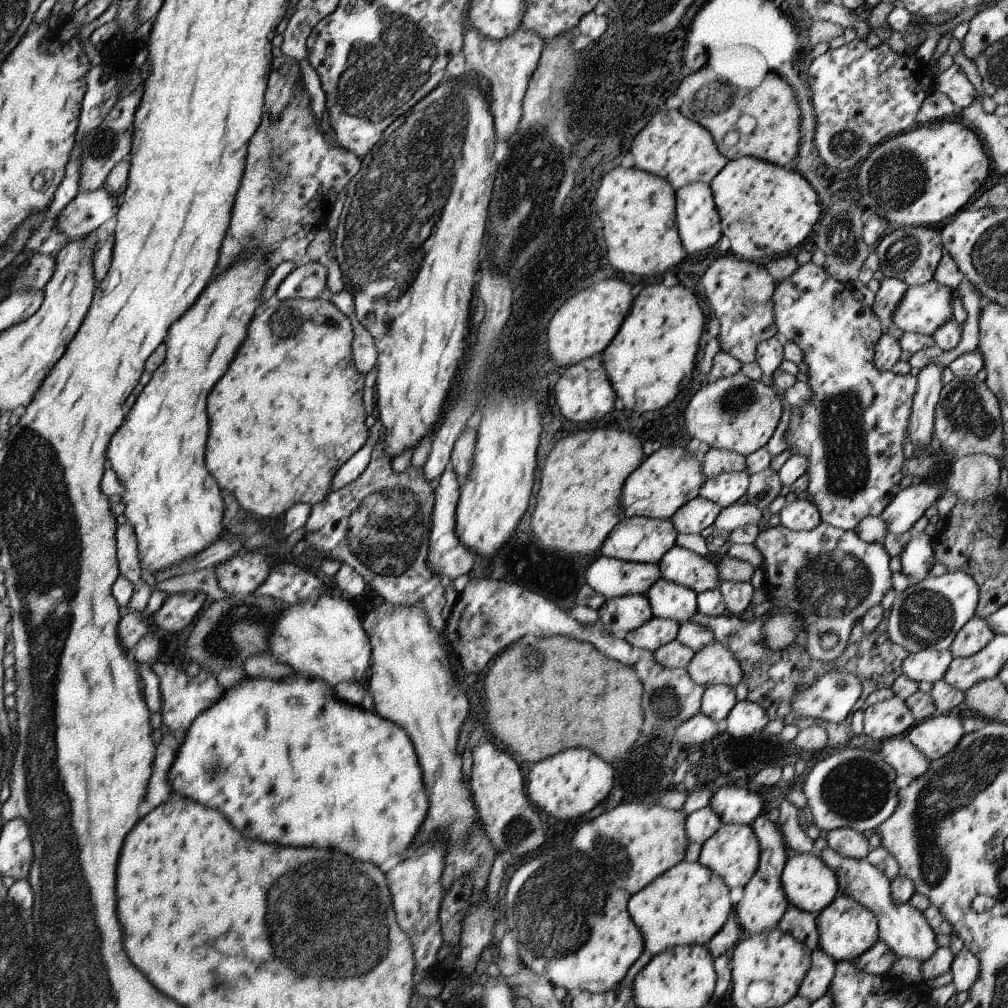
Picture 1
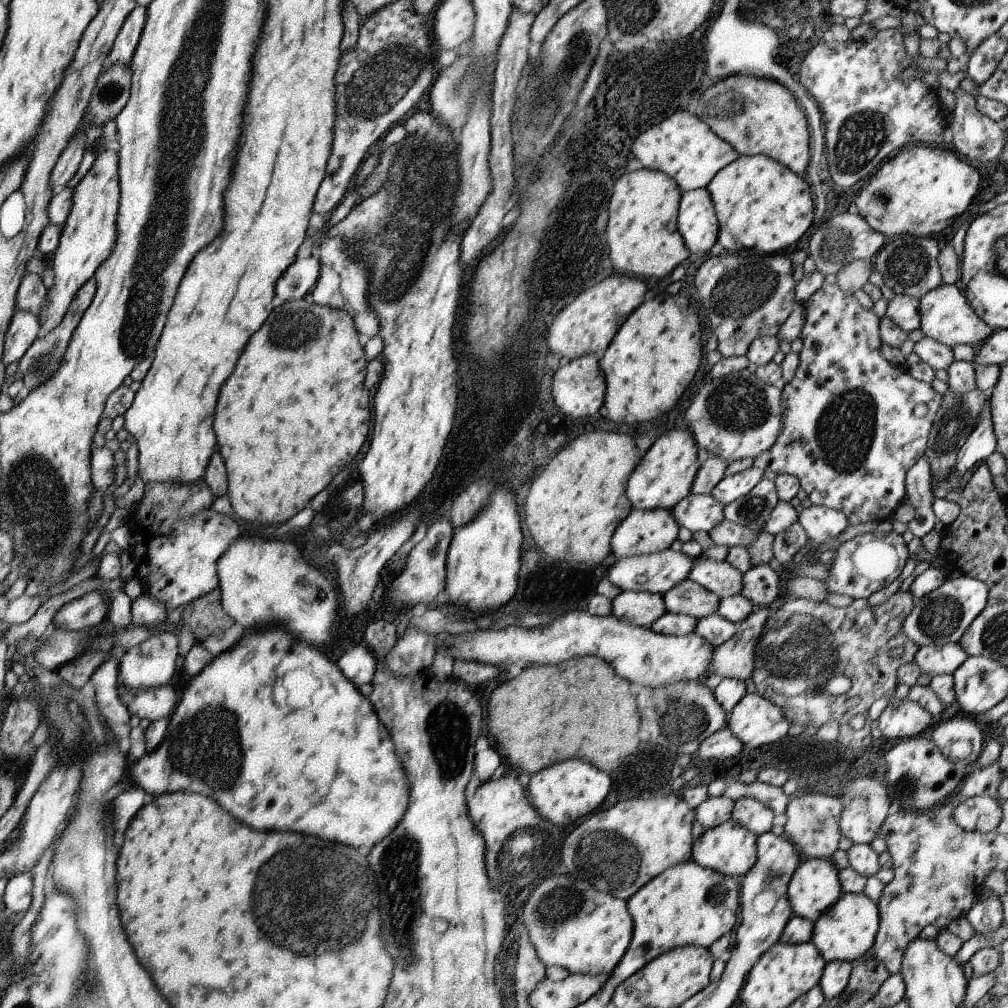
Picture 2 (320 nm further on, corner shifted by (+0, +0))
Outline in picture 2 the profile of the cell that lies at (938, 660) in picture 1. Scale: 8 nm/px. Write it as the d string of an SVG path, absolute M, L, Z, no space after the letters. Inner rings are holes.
M960 643L945 646L922 646L915 655L915 664L921 673L932 677L950 675L967 660L968 656Z

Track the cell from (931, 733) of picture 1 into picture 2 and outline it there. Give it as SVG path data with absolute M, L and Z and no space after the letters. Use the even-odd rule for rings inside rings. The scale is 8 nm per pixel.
M959 715L940 722L939 726L930 732L929 738L948 759L970 751L978 760L983 749L984 733L978 729L971 717Z

